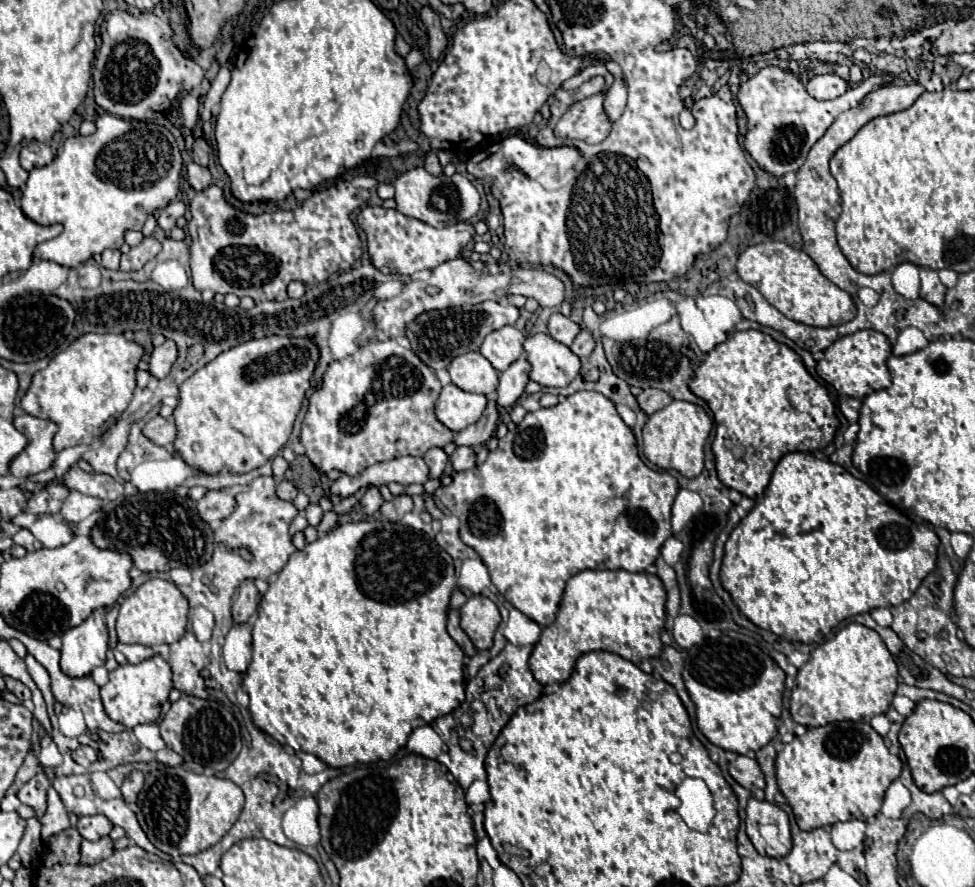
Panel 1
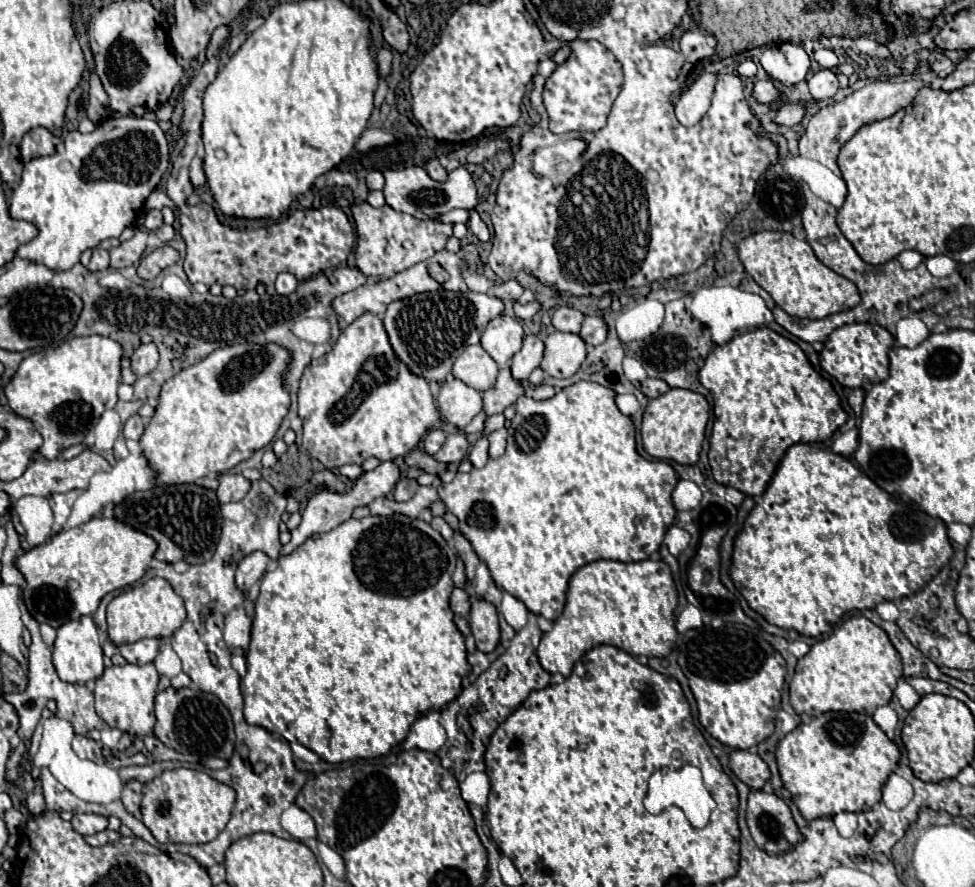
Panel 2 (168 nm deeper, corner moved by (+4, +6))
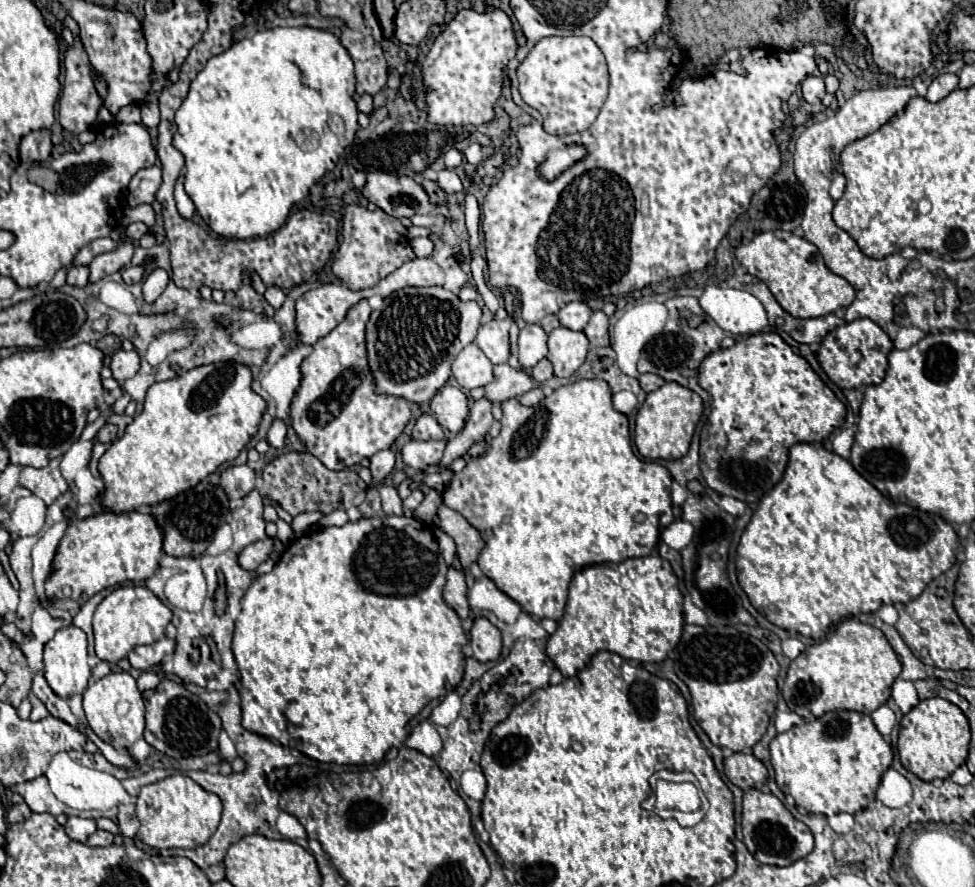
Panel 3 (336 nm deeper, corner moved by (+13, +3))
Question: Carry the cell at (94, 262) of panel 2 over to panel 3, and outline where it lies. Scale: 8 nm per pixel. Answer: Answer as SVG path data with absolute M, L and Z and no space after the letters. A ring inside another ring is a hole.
M71 266L67 272L67 284L75 288L83 288L89 280L89 268L87 266Z

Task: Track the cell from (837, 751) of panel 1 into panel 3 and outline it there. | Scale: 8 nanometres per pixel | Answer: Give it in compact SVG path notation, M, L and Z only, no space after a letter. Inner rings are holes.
M827 712L821 718L793 726L787 732L777 734L771 740L771 764L775 770L777 786L795 798L797 806L803 806L811 814L833 816L839 812L855 814L861 808L867 808L875 800L875 790L881 782L881 776L887 772L893 760L891 746L883 740L873 720L861 712Z

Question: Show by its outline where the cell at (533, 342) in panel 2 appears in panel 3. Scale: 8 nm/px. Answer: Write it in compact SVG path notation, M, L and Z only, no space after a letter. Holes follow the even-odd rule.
M527 324L519 334L519 362L521 368L533 368L547 356L547 334L539 324Z

